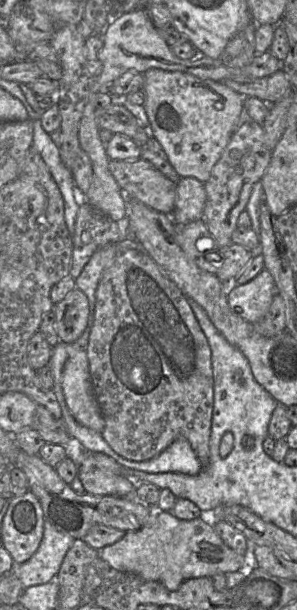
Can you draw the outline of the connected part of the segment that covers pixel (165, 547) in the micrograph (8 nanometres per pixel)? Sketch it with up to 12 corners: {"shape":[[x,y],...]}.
{"shape":[[151,507],[99,557],[174,591],[246,570],[202,513]]}

